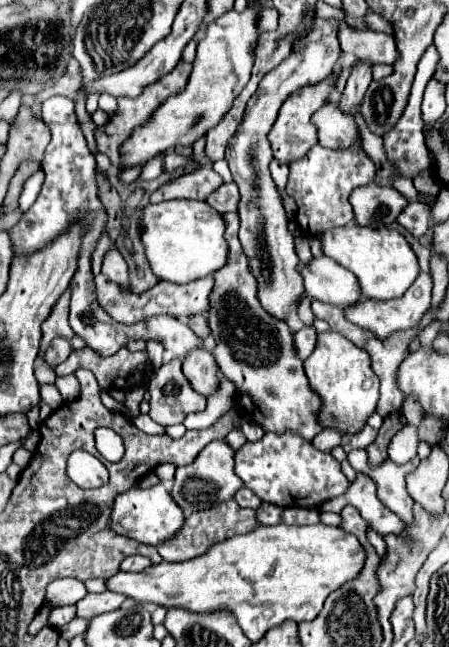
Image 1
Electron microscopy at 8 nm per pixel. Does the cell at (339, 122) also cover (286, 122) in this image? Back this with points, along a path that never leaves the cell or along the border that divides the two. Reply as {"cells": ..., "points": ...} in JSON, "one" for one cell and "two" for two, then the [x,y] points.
{"cells":"two","points":[[318,144],[318,131],[312,122],[312,116],[314,112],[318,111],[318,108],[322,107],[322,104],[326,103],[326,100],[331,98]]}

